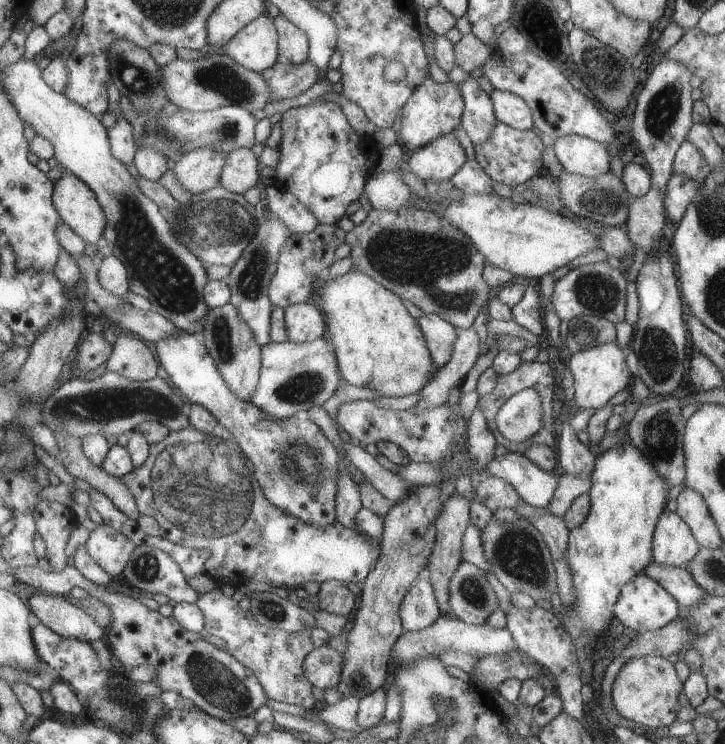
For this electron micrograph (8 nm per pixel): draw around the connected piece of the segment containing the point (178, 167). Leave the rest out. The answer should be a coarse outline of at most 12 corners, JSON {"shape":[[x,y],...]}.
{"shape":[[202,146],[172,171],[196,198],[220,185],[226,158]]}

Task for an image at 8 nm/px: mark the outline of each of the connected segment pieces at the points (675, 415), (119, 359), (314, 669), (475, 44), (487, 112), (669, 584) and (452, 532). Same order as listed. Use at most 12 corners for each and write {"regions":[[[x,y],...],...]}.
{"regions":[[[680,399],[640,408],[630,442],[671,487],[685,483]],[[127,332],[106,368],[132,381],[158,376],[156,354]],[[315,647],[303,663],[320,690],[338,686],[344,655]],[[473,33],[454,45],[456,66],[466,73],[494,54]],[[471,74],[458,86],[461,126],[473,144],[488,142],[499,122],[490,96]],[[652,561],[643,574],[656,580],[681,608],[698,606],[709,592],[686,567]],[[452,494],[436,522],[424,574],[442,614],[470,522],[470,500]]]}

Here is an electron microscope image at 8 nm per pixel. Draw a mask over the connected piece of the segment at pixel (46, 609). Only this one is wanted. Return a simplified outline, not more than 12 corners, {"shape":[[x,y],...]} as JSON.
{"shape":[[54,594],[30,610],[64,638],[92,643],[106,633],[90,614]]}

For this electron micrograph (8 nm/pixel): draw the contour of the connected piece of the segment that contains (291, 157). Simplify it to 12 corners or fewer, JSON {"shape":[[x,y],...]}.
{"shape":[[339,104],[282,114],[276,187],[321,224],[359,200],[379,153]]}

